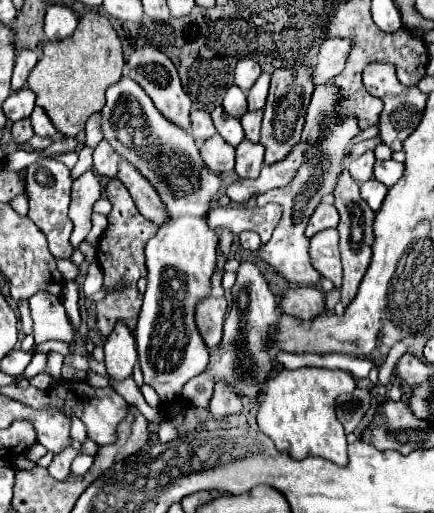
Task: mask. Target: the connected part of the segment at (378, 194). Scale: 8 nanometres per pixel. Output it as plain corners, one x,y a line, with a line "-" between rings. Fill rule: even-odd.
370,178
368,182
364,182
364,184
360,186
360,192
362,192
362,198
368,202
368,206
376,212
376,210
380,210
382,202
384,202
384,198
386,198
388,188
386,188
382,182
376,182
374,178

